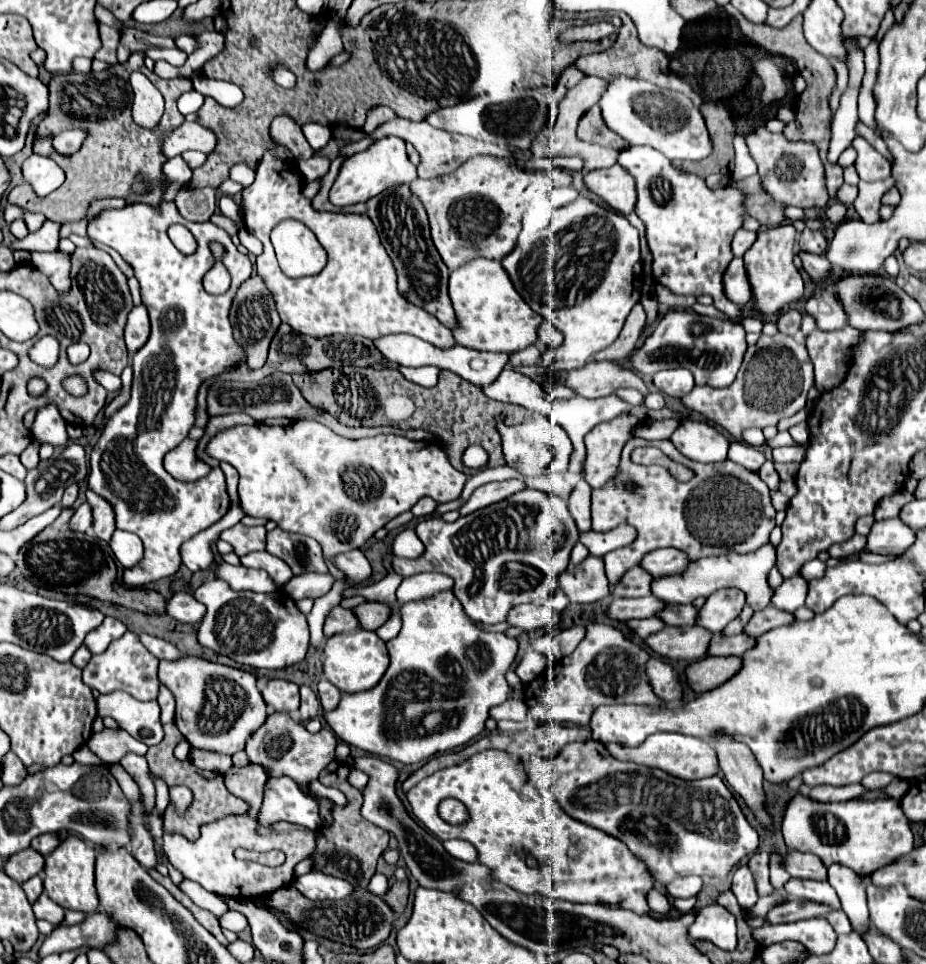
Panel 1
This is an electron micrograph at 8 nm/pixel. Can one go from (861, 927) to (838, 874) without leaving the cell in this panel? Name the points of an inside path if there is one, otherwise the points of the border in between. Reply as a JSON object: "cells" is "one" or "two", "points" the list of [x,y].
{"cells":"one","points":[[847,880]]}

